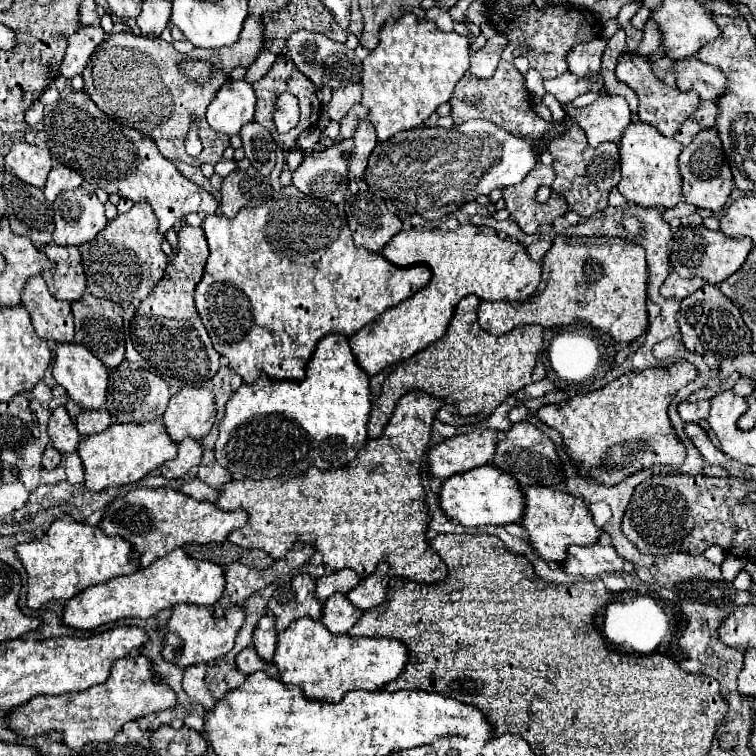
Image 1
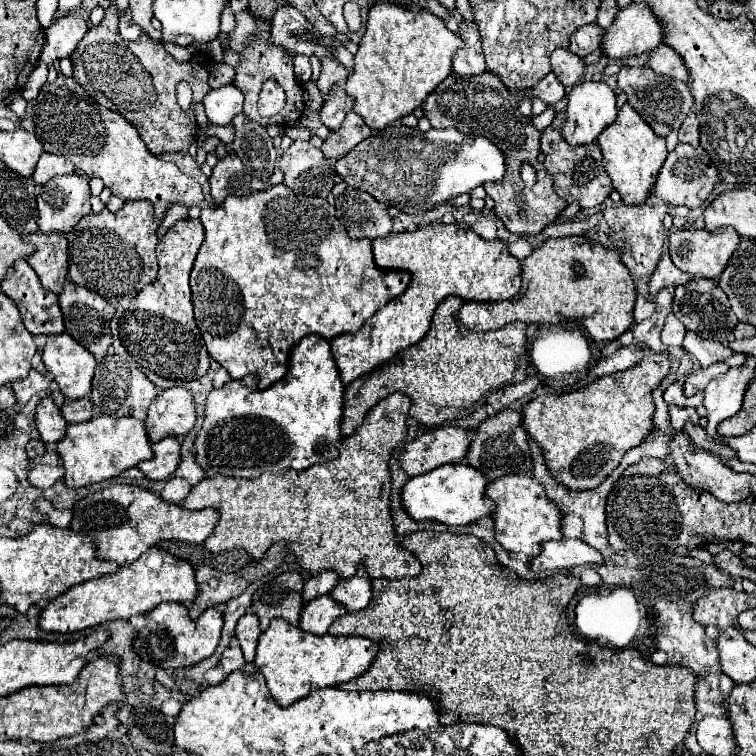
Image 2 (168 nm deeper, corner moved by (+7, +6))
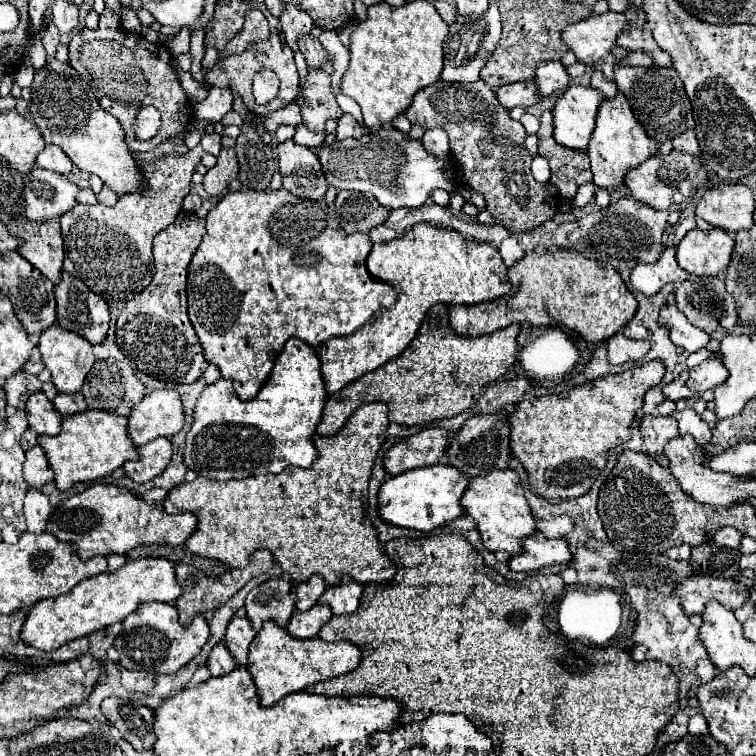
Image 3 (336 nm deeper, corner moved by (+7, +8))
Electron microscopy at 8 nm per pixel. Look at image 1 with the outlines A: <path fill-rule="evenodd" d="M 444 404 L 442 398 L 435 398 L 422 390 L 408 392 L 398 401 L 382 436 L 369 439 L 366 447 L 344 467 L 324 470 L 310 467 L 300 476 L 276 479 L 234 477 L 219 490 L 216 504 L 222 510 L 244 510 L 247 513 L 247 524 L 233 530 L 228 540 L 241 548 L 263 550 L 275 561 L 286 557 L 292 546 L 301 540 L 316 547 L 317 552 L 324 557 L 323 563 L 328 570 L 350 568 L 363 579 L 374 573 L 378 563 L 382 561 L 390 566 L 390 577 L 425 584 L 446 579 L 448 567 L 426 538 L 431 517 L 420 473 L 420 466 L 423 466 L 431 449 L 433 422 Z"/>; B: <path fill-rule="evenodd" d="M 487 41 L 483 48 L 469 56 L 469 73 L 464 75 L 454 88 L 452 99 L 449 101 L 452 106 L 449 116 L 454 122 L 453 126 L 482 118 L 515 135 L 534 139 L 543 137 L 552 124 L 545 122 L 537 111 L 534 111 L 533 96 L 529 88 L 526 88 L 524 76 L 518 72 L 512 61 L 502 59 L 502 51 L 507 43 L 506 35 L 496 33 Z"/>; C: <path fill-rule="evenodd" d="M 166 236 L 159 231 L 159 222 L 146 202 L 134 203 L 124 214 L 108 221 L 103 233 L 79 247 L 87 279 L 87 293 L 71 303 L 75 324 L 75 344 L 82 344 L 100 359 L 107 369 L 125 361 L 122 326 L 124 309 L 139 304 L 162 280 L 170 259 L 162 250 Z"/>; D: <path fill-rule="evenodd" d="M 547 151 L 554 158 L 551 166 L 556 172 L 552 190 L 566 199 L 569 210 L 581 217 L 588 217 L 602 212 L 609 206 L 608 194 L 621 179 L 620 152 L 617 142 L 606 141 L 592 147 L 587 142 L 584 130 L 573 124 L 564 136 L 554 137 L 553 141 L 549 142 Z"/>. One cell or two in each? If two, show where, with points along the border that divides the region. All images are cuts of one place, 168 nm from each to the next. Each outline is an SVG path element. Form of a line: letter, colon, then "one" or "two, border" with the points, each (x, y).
A: one
B: two, border (501, 58), (490, 77), (476, 77), (469, 73)
C: two, border (87, 293), (115, 301), (123, 309)
D: one

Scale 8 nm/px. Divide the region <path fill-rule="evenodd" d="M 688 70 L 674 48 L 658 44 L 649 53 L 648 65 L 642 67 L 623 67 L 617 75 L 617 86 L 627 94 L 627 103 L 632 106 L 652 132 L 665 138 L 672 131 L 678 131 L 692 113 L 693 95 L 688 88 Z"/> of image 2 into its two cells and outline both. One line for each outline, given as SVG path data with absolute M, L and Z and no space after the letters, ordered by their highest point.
M658 44L649 53L649 68L663 78L689 83L688 70L674 48Z
M649 65L622 66L617 75L617 86L627 94L627 103L639 113L652 132L659 137L665 138L672 131L678 131L687 116L692 113L694 99L689 91L688 83L665 79L662 75L653 72Z

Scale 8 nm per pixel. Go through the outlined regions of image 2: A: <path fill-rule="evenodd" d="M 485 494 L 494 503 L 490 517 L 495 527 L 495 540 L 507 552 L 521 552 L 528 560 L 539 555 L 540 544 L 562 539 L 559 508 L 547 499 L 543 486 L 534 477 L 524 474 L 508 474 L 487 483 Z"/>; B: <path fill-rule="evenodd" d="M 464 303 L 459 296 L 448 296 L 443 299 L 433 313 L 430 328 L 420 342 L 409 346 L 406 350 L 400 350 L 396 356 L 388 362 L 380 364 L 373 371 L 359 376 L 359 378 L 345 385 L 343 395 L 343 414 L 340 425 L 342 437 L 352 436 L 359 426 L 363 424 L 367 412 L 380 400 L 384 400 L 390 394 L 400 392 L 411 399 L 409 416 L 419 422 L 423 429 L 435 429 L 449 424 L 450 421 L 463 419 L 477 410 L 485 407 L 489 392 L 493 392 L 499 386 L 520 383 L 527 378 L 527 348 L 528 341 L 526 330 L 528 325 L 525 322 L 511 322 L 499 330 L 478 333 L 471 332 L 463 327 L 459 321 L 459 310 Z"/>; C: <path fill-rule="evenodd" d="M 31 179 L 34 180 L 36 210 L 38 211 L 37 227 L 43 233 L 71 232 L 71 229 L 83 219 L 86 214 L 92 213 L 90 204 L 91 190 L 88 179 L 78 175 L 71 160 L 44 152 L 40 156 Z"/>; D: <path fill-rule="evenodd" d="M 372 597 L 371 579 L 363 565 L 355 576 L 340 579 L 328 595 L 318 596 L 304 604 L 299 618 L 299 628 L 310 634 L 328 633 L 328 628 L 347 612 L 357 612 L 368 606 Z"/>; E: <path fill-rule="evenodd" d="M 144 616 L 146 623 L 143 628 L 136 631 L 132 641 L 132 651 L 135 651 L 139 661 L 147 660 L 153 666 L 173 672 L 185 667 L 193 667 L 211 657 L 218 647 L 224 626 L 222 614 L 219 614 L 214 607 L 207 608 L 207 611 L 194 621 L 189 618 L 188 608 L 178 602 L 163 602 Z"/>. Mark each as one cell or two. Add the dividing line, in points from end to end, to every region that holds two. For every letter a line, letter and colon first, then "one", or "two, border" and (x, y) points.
A: one
B: one
C: two, border (75, 173), (54, 175), (44, 183), (36, 185)
D: two, border (328, 595), (338, 603), (347, 611)
E: one

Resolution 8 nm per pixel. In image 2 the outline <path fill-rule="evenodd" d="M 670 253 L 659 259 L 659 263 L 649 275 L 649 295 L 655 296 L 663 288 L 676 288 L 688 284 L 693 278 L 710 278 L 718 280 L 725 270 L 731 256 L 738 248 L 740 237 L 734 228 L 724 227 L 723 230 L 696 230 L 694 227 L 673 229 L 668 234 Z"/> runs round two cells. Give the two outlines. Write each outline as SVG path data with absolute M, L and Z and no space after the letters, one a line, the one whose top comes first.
M694 227L673 229L668 234L670 241L670 257L676 268L687 272L695 278L710 278L718 280L725 270L731 256L738 248L740 237L734 228L724 227L723 230L696 230Z
M665 254L659 259L659 263L651 275L649 275L649 295L655 296L663 288L676 288L682 284L688 284L694 276L682 272L672 263L669 254Z

